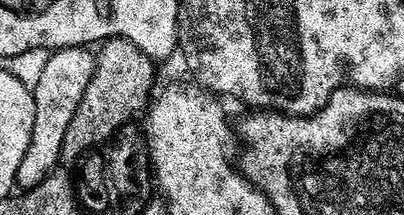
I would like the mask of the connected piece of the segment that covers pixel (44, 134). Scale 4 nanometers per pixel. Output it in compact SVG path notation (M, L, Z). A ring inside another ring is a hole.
M84 46L55 49L49 55L31 91L35 102L34 125L28 148L18 166L16 184L21 189L36 187L59 165L62 139L93 76L94 64L93 51Z

